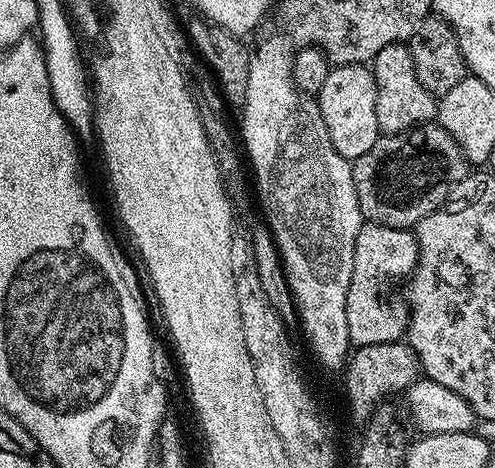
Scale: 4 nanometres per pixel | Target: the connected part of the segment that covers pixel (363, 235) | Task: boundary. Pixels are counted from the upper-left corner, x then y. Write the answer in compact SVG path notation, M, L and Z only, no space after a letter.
M366 221L355 236L351 284L347 288L347 332L354 347L399 342L409 329L409 303L389 302L417 266L419 247L412 229L400 230Z

